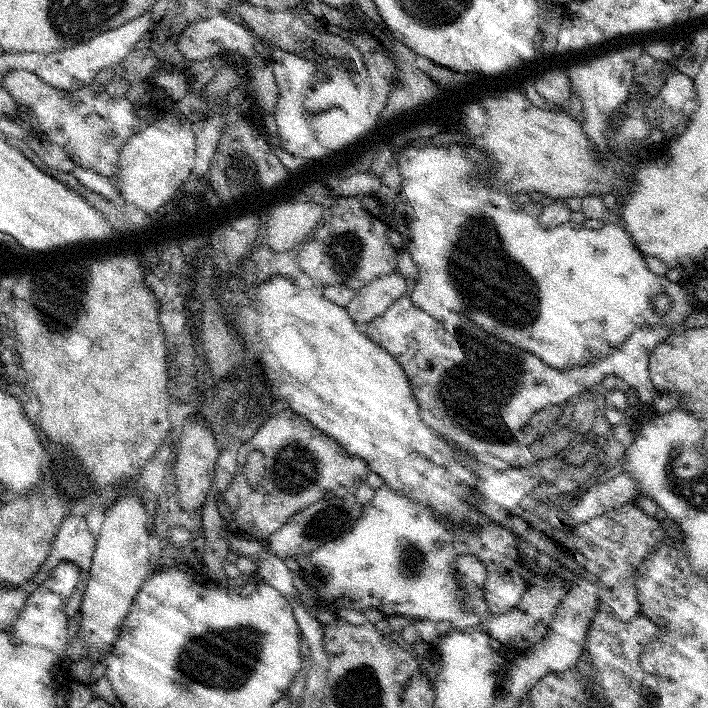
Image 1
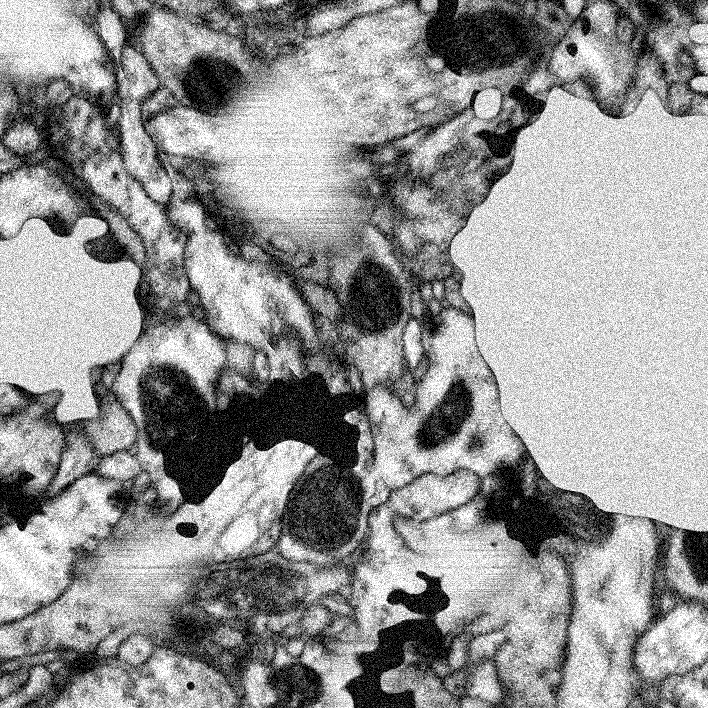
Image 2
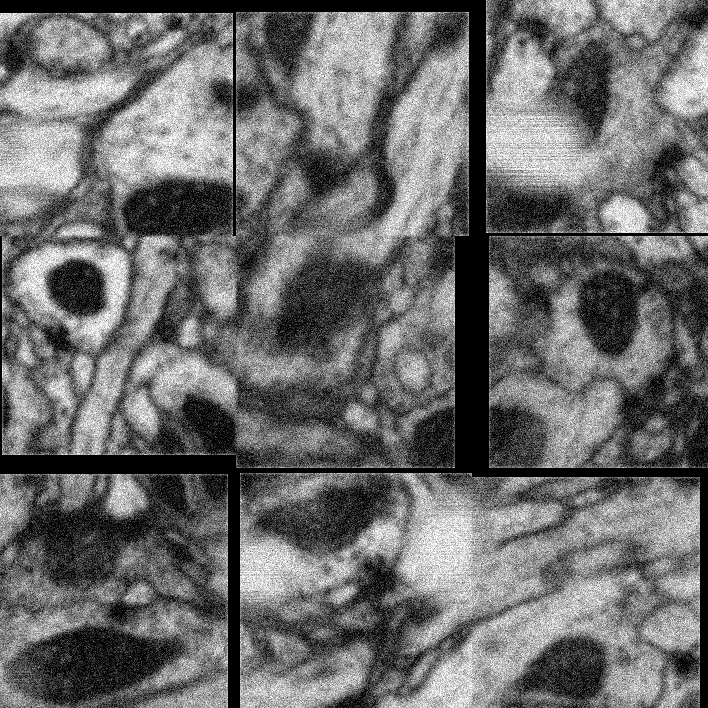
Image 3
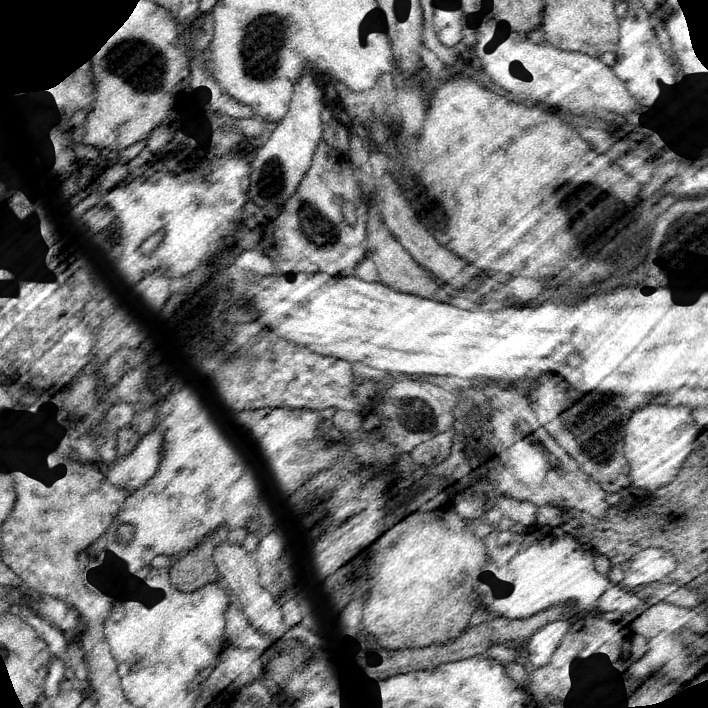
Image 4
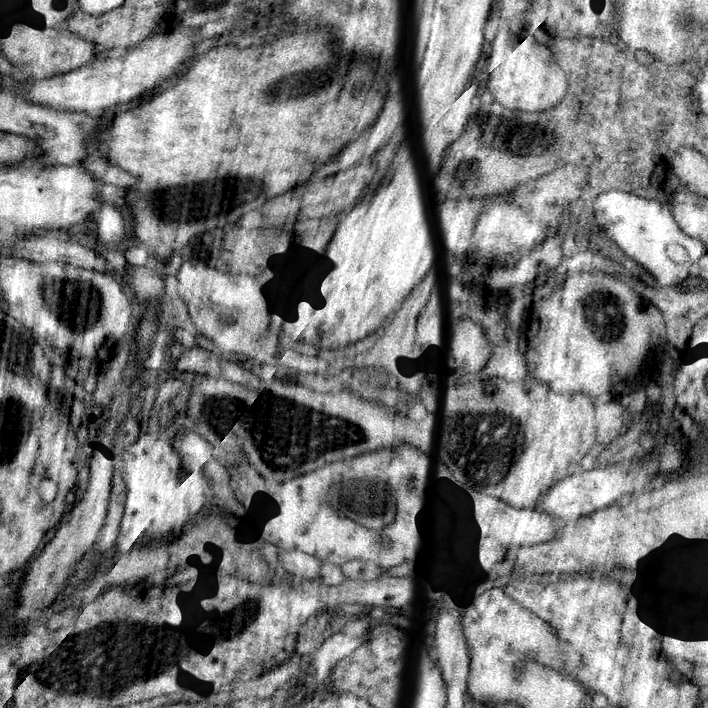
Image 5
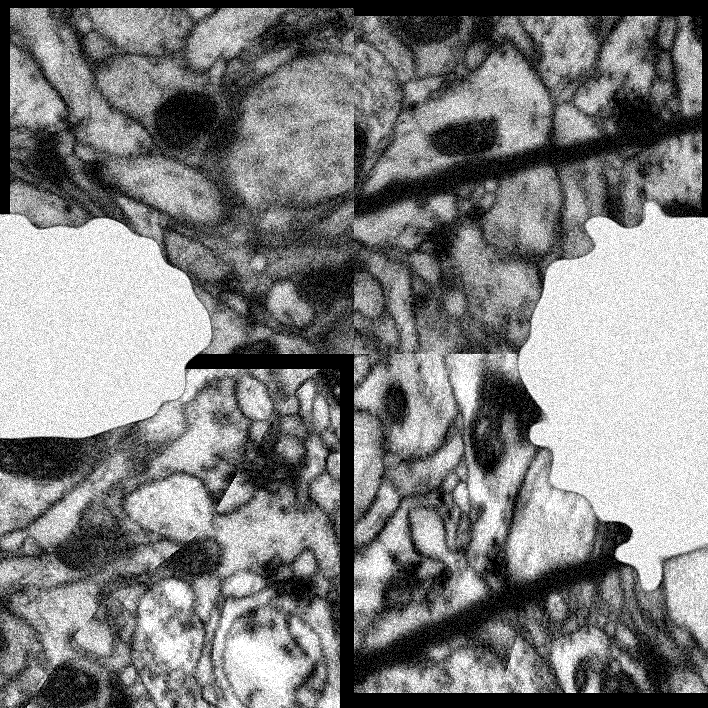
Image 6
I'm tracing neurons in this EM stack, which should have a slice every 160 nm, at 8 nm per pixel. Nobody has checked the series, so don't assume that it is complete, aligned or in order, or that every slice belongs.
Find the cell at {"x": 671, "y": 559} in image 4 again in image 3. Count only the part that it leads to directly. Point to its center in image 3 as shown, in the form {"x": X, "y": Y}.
{"x": 700, "y": 181}

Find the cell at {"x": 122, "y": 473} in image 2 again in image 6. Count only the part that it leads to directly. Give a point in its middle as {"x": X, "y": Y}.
{"x": 423, "y": 477}

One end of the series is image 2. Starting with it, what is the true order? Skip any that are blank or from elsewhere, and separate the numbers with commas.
2, 6, 1, 4, 5, 3

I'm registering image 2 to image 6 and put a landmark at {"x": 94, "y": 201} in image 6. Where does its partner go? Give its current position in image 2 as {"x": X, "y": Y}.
{"x": 108, "y": 187}

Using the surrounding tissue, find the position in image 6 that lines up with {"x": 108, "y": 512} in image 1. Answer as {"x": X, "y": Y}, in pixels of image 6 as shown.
{"x": 154, "y": 162}

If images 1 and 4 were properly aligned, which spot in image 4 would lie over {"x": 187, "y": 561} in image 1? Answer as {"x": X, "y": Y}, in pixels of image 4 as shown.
{"x": 359, "y": 95}

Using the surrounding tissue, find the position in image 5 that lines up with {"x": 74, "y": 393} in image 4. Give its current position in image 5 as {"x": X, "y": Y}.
{"x": 304, "y": 616}

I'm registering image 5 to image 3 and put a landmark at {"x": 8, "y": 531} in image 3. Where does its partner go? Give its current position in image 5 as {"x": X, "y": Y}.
{"x": 14, "y": 546}

